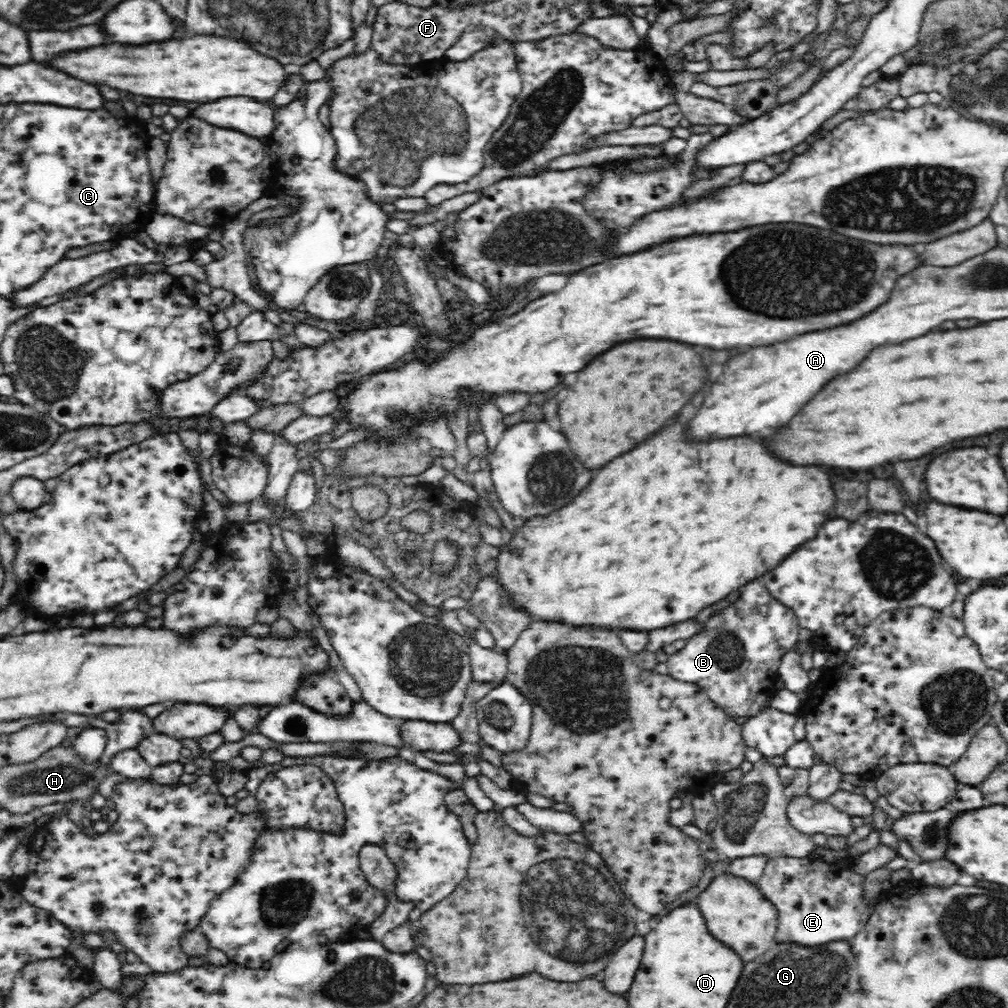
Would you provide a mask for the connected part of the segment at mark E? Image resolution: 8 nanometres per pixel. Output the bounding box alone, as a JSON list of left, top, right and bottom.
[756,855,871,946]

